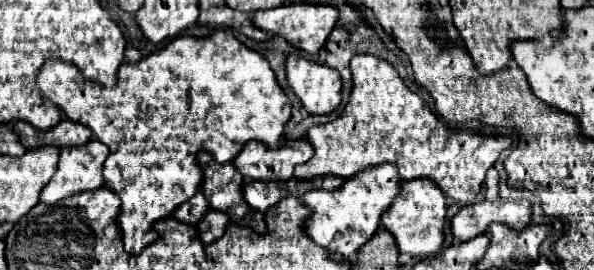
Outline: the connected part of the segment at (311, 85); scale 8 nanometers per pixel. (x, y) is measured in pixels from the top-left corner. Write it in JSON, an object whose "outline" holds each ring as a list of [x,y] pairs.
{"outline":[[[288,55],[286,77],[290,89],[302,101],[302,107],[308,113],[332,113],[342,101],[342,81],[336,69],[302,59],[298,55]]]}

